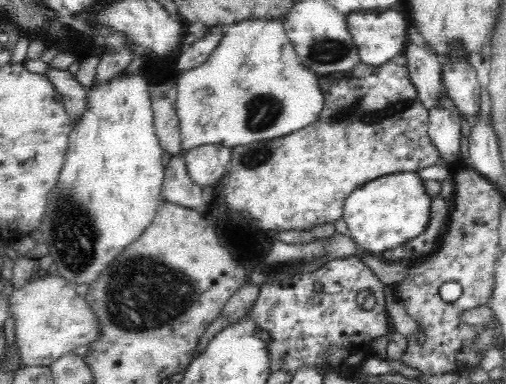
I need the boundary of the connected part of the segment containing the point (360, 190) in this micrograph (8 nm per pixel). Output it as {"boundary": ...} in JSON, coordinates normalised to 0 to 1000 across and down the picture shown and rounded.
{"boundary":[[[822,448],[773,451],[765,458],[739,464],[719,482],[704,484],[678,529],[678,570],[688,583],[688,615],[700,625],[709,654],[731,664],[753,664],[771,648],[818,622],[838,607],[850,581],[852,513],[840,495],[836,466]]]}

